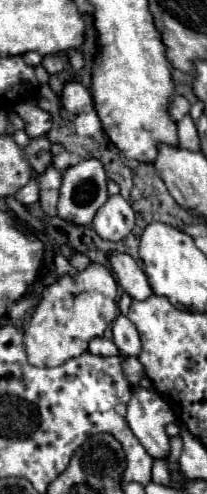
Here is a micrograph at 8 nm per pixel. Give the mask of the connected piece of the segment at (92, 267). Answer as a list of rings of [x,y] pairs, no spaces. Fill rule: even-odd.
[[[91,262],[85,270],[73,276],[65,274],[57,282],[45,286],[35,314],[25,330],[27,358],[33,366],[59,366],[69,358],[81,356],[87,344],[103,336],[105,328],[117,316],[117,282],[109,268]]]

